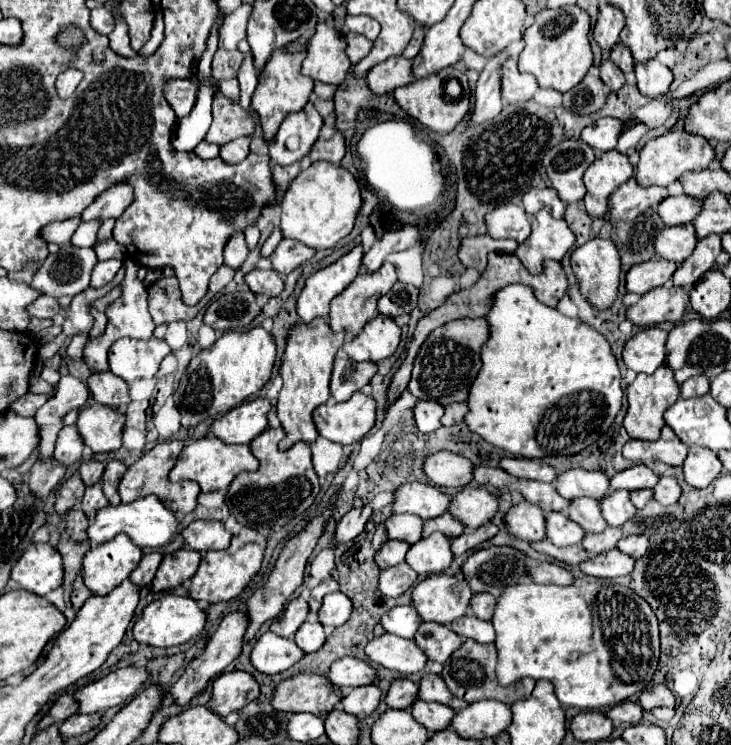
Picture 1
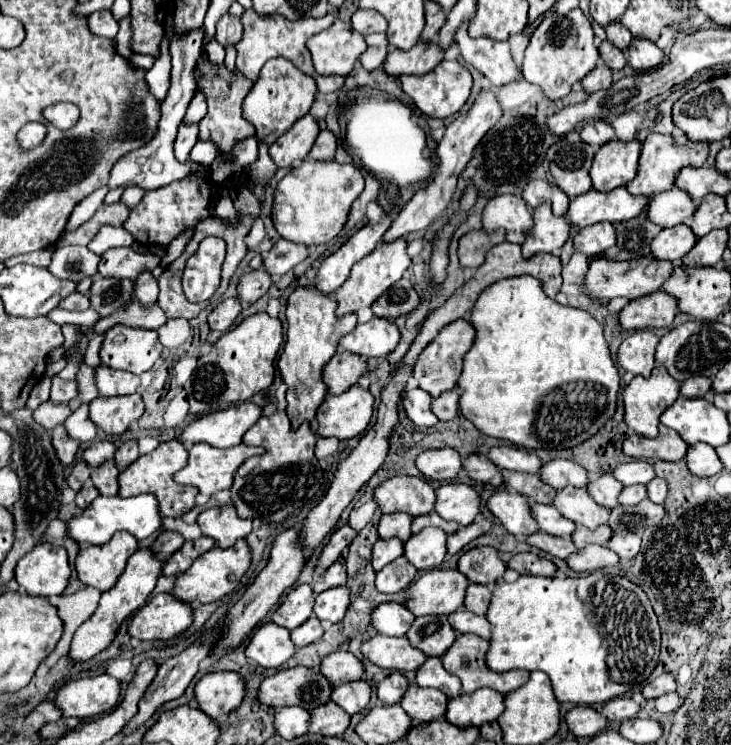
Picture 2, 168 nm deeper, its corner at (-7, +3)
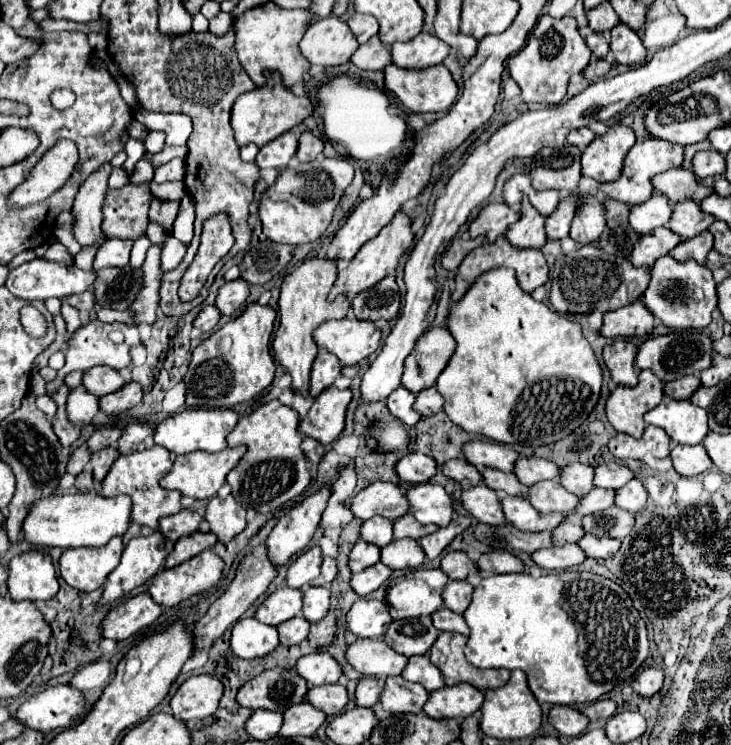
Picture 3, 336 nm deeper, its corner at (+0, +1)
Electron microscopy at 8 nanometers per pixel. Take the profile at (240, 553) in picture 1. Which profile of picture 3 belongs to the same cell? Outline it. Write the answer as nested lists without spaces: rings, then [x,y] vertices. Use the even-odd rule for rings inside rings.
[[[212,549],[202,551],[178,567],[162,569],[148,581],[148,593],[160,607],[174,607],[192,595],[216,587],[222,577],[222,567],[222,559]]]

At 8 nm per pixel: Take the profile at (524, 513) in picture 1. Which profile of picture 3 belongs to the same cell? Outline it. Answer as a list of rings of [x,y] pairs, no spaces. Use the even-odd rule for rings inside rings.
[[[484,483],[470,489],[462,489],[460,503],[480,523],[488,523],[488,525],[506,523],[504,513],[500,511],[498,495],[492,489],[488,489]]]

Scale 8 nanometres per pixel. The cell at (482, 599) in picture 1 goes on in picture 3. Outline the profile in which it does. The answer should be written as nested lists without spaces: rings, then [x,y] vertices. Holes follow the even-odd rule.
[[[448,581],[442,591],[444,607],[448,607],[454,613],[464,613],[464,609],[470,603],[470,597],[472,597],[472,585],[468,585],[466,581]]]

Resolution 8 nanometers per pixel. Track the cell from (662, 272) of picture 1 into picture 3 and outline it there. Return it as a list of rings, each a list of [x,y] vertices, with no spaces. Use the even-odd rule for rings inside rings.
[[[584,245],[570,255],[558,255],[552,269],[550,303],[558,313],[608,313],[640,299],[640,291],[648,287],[650,269],[634,267],[624,257],[606,255],[594,245]]]

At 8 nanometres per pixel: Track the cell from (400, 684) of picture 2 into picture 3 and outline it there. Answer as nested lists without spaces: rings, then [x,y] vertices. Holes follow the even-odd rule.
[[[362,677],[354,691],[356,707],[372,707],[380,699],[380,691],[384,689],[384,679]]]

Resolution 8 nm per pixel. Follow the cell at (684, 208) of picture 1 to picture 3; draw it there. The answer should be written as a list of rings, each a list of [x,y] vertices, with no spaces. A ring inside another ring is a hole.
[[[652,195],[646,203],[634,205],[630,209],[630,227],[638,231],[638,235],[644,235],[656,227],[664,227],[668,223],[668,215],[672,211],[672,205],[662,195]]]

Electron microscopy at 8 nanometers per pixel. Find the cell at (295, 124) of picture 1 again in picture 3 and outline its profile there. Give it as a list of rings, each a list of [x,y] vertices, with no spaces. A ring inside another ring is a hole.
[[[288,131],[284,135],[276,137],[272,143],[266,143],[256,157],[258,167],[284,169],[296,153],[296,143],[298,143],[298,137],[294,135],[294,131]]]

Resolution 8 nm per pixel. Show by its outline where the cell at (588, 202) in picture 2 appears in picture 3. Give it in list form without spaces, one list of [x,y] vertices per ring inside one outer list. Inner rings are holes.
[[[566,195],[558,207],[546,217],[546,237],[548,239],[564,239],[568,235],[568,229],[570,229],[570,221],[572,221],[572,215],[576,213],[576,197],[574,195]]]

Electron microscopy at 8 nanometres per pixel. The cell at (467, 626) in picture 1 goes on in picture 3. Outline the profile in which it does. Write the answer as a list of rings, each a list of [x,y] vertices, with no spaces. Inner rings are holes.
[[[440,607],[440,609],[434,611],[430,617],[432,617],[434,627],[436,627],[438,631],[456,631],[456,633],[462,633],[462,635],[468,635],[468,633],[470,633],[464,617],[458,615],[458,613],[452,613],[452,611],[446,609],[446,607]]]

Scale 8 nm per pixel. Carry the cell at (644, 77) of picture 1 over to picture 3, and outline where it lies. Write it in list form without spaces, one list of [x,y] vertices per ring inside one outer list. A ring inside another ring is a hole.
[[[618,23],[610,29],[610,51],[614,53],[614,59],[620,65],[634,67],[646,59],[646,49],[640,37],[624,23]]]

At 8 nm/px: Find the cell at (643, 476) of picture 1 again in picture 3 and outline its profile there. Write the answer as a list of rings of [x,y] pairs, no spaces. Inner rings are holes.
[[[602,463],[594,469],[594,487],[602,487],[602,489],[620,489],[624,483],[628,483],[634,475],[628,467],[620,465],[620,463]]]

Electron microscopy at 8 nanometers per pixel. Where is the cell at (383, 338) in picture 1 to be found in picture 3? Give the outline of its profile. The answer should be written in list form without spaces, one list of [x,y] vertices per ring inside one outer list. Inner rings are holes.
[[[344,317],[340,321],[326,321],[314,331],[318,347],[334,353],[342,365],[356,365],[370,357],[380,347],[380,329],[374,323]]]

